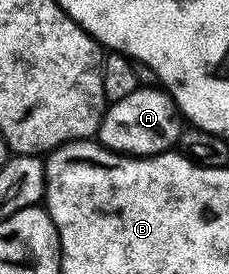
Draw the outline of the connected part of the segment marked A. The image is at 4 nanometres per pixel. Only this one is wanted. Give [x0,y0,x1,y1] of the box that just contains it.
[96,86,184,156]

